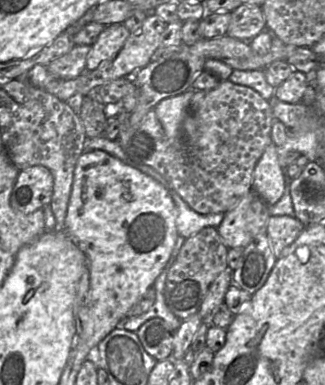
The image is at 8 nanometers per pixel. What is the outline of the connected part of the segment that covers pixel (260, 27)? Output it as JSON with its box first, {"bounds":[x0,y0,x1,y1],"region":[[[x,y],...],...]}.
{"bounds":[227,4,266,41],"region":[[[241,4],[231,12],[227,34],[230,37],[250,41],[266,29],[262,6]]]}

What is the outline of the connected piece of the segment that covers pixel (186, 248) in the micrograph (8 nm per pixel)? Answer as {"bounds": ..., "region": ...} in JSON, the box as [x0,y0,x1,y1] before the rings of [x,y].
{"bounds":[164,227,228,321],"region":[[[205,227],[185,239],[167,273],[164,290],[166,304],[175,316],[183,321],[198,313],[210,285],[228,268],[228,250],[215,227]]]}

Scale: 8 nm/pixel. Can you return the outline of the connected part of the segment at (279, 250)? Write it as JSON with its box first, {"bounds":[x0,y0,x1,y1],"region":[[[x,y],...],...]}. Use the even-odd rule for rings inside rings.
{"bounds":[267,216,304,259],"region":[[[271,216],[267,223],[267,236],[273,254],[278,259],[304,230],[304,224],[295,216]]]}

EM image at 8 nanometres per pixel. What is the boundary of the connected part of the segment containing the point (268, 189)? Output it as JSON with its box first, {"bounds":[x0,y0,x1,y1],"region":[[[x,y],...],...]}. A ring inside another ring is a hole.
{"bounds":[253,142,285,206],"region":[[[271,142],[253,171],[253,190],[269,206],[277,203],[285,191],[285,181],[279,162],[277,146]]]}

